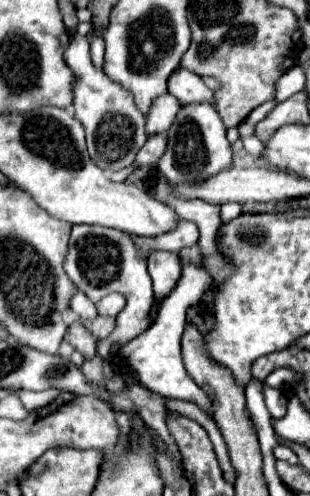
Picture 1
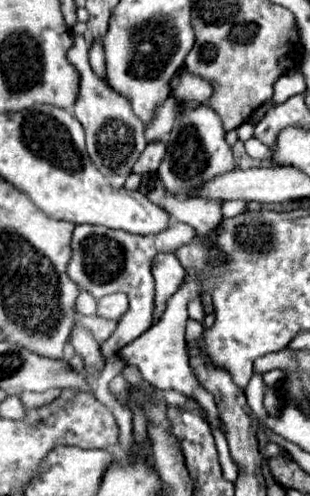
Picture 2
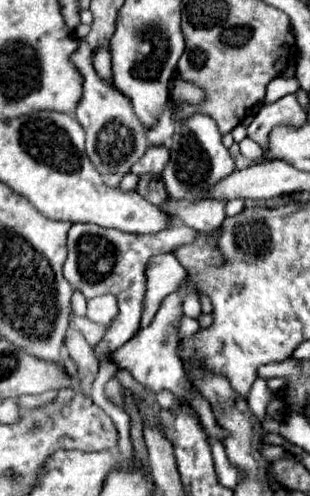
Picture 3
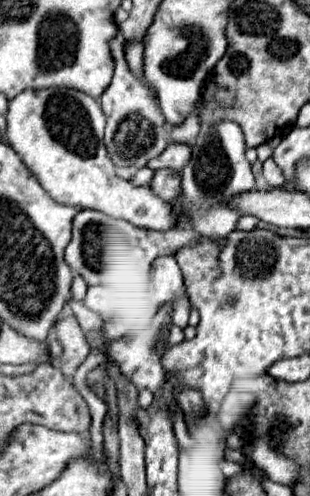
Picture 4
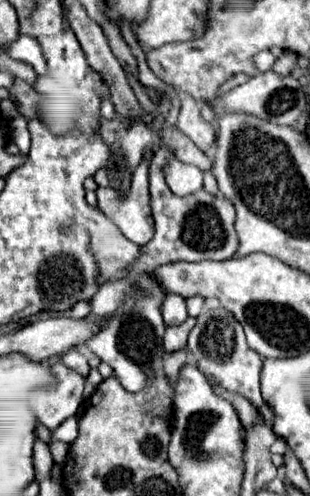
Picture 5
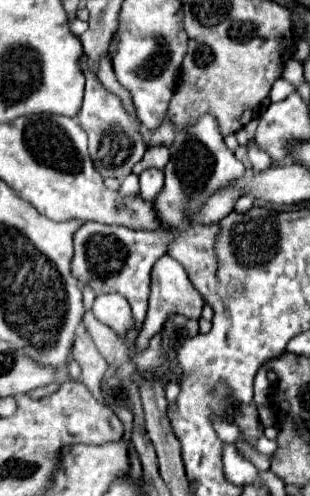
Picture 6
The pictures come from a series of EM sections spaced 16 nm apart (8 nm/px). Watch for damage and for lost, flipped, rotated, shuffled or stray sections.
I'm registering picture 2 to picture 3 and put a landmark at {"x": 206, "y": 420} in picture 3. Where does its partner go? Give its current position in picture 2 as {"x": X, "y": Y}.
{"x": 212, "y": 414}

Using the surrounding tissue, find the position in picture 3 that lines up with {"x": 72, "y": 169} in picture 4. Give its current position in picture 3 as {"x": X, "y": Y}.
{"x": 60, "y": 186}

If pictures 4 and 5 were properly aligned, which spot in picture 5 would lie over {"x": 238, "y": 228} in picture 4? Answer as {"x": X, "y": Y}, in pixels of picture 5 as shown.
{"x": 90, "y": 299}

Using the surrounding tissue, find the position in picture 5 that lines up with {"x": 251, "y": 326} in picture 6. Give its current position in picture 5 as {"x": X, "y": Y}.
{"x": 44, "y": 193}

